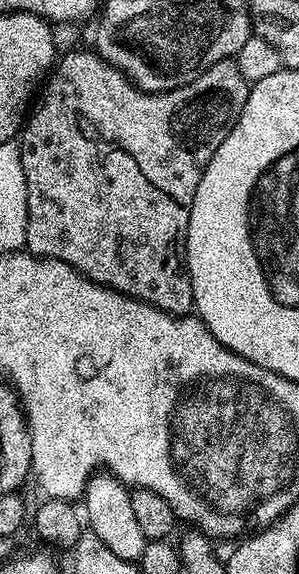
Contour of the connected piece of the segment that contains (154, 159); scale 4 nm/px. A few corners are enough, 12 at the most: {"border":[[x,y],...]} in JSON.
{"border":[[57,58],[18,135],[24,247],[194,307],[198,181],[250,84]]}

